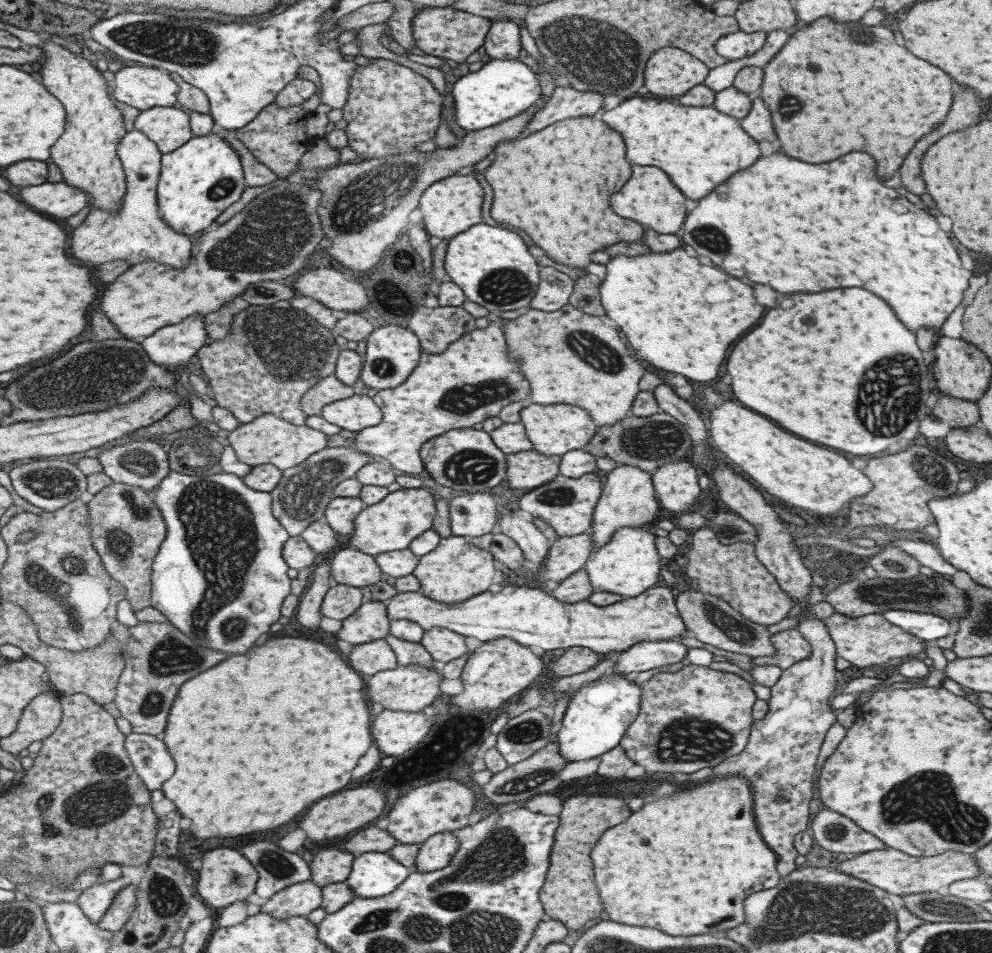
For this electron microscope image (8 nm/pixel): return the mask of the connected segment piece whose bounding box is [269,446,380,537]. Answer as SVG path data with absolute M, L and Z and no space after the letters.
M345 446L337 448L322 448L319 452L306 458L300 465L292 466L281 472L281 478L275 488L269 492L271 497L271 512L277 522L286 530L289 537L301 534L301 530L315 520L324 520L323 511L330 500L331 489L339 482L347 480L364 464L379 458L351 450Z

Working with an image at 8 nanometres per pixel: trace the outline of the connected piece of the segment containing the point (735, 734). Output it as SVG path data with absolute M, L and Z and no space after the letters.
M689 663L675 672L656 673L639 688L639 712L618 744L629 762L642 766L647 775L691 774L700 768L713 769L725 758L739 754L746 745L754 721L752 707L757 699L748 683L738 675Z

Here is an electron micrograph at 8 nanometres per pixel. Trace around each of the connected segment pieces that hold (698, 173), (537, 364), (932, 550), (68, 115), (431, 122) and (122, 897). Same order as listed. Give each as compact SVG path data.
M629 98L622 100L611 110L600 111L598 117L623 138L625 156L629 162L639 166L657 166L669 176L669 180L681 190L681 194L691 200L703 198L709 190L713 190L713 186L729 178L729 174L750 166L761 155L757 141L745 133L739 126L738 119L721 114L712 106L685 106L663 100Z
M567 303L559 310L541 312L533 308L526 308L521 315L508 320L498 314L489 312L488 321L501 322L501 330L507 346L509 357L517 359L519 371L529 383L528 403L538 405L562 405L579 406L585 410L588 418L597 426L613 425L629 416L631 404L635 394L639 392L638 382L646 373L639 360L633 356L631 348L619 339L619 335L611 326L603 324L602 318L585 314L577 307Z
M910 539L893 540L893 542L889 542L888 544L893 545L893 547L901 547L905 553L915 558L921 566L927 566L934 573L939 573L949 578L957 572L955 567L943 559L943 556L939 554L934 544L925 543L920 540L911 541Z
M45 41L40 46L45 52L41 65L41 84L63 105L65 113L63 134L51 146L51 162L57 164L63 182L83 189L88 194L87 208L116 210L125 193L122 165L116 154L117 144L126 134L121 111L107 95L108 83L89 60L73 55L63 45Z
M369 58L371 62L365 66L355 65L355 72L349 78L349 90L342 108L342 119L346 121L346 145L357 153L359 161L372 160L381 156L394 156L415 151L418 143L434 139L440 124L441 95L431 83L414 70L393 60Z
M135 885L123 886L123 889L113 896L111 905L105 909L105 913L101 915L96 925L111 932L117 932L127 922L129 914L135 910L136 891Z

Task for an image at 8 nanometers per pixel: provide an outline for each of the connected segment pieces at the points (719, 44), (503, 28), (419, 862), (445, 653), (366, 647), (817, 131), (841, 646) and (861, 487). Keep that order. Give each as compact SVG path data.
M737 30L717 38L713 47L715 47L717 54L723 56L723 58L728 61L736 61L755 54L765 44L765 38L766 32L745 33Z
M491 19L481 52L487 58L515 59L520 46L520 29L514 20Z
M437 832L419 844L415 864L411 869L417 872L429 872L445 868L455 851L459 840L454 832Z
M438 627L423 632L419 644L431 659L444 663L469 653L463 637Z
M383 639L353 646L349 652L349 664L364 678L397 666L394 653Z
M829 17L817 18L817 20L806 25L805 28L800 29L800 27L796 27L791 31L787 42L765 64L762 71L761 86L756 93L765 103L765 106L769 108L769 112L771 112L773 128L775 128L775 134L777 134L779 142L781 142L781 150L785 154L789 154L791 158L803 160L803 162L829 162L833 158L839 158L841 154L859 150L859 152L867 152L869 156L873 156L877 160L877 176L879 178L887 180L887 178L893 176L893 172L901 166L905 154L911 150L911 146L917 142L917 138L921 138L935 124L939 124L939 122L945 120L945 114L949 112L949 104L951 104L953 98L951 96L951 78L943 70L937 70L937 66L931 66L931 64L915 58L913 54L909 54L903 46L895 44L893 40L895 38L885 28L879 28L879 26L873 26L873 28L861 26L859 21L842 23L833 21Z
M834 613L821 622L830 640L833 641L836 657L847 660L853 667L859 669L880 665L894 658L917 658L920 652L924 652L921 644L924 642L890 624L881 613L856 618Z
M721 400L720 404L713 404L711 408L709 408L709 412L707 412L707 416L709 416L709 438L713 440L711 446L719 450L723 456L726 456L726 461L731 464L736 470L738 470L744 477L753 482L757 487L763 488L765 494L771 494L771 496L775 496L779 500L782 500L784 503L789 503L799 509L811 510L813 513L817 513L819 515L828 515L831 512L835 512L843 506L843 504L849 504L849 499L853 499L853 497L857 497L859 495L863 495L869 490L871 490L871 482L863 474L861 470L855 470L843 456L839 456L839 454L835 454L835 452L831 452L831 450L823 450L823 448L817 448L817 446L813 446L813 444L809 444L807 440L801 440L801 438L795 438L793 434L789 434L789 432L783 432L781 428L777 428L777 426L773 426L767 418L763 418L763 416L759 416L759 414L755 414L755 412L751 412L751 410L745 410L743 406L739 406L739 404L735 404L735 402L731 402L731 400Z

